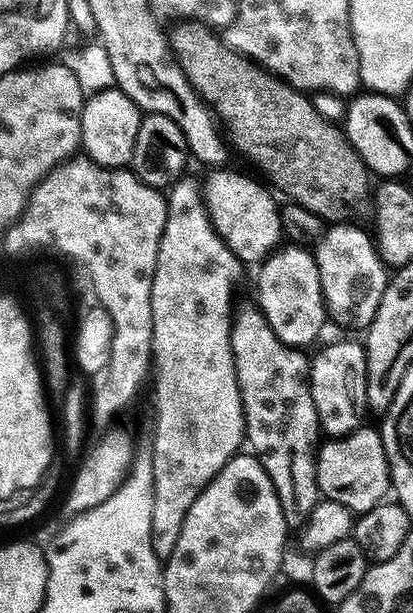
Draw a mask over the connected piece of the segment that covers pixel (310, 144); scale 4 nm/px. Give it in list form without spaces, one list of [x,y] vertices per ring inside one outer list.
[[[179,19],[174,23],[176,25],[169,29],[169,44],[175,60],[183,68],[195,94],[221,126],[230,148],[232,145],[249,164],[256,165],[264,173],[262,176],[280,194],[284,193],[287,201],[296,201],[301,207],[309,207],[309,211],[313,211],[313,215],[317,215],[324,223],[351,223],[359,219],[355,217],[361,216],[363,208],[369,205],[369,170],[340,126],[317,115],[317,107],[313,107],[306,92],[294,89],[244,53],[232,49],[204,21]]]

